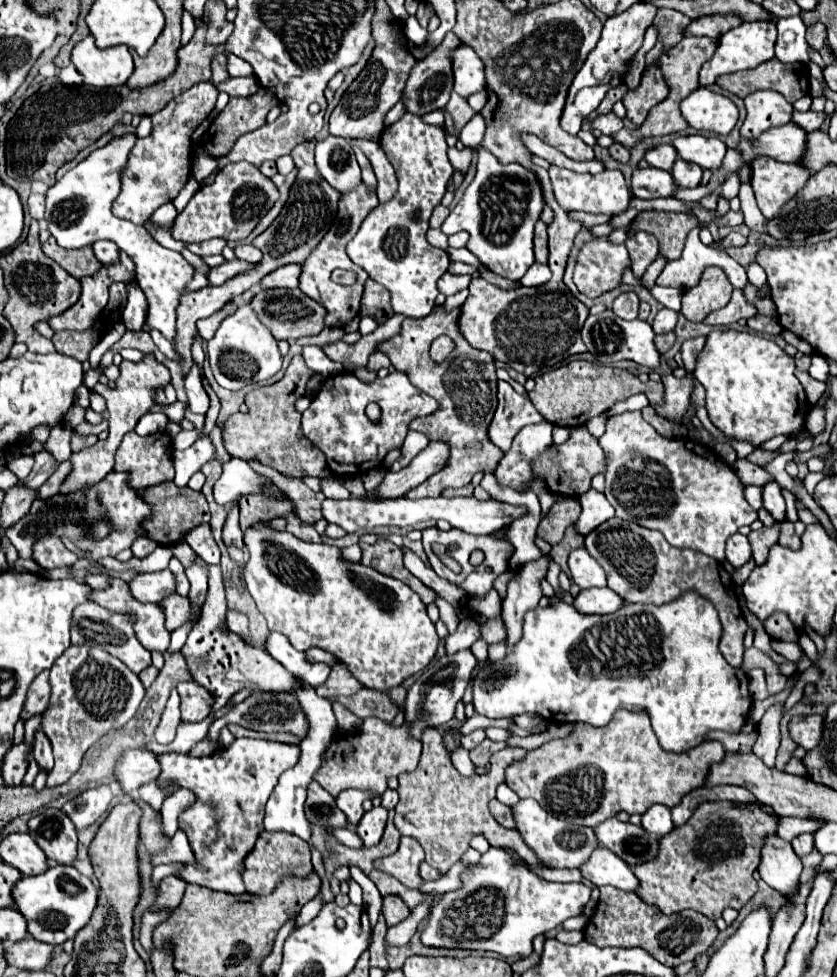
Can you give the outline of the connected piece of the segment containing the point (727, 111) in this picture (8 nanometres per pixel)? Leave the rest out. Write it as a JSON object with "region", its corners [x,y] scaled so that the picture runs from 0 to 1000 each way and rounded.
{"region":[[[833,90],[814,104],[814,117],[821,127],[830,133],[847,133],[854,137],[869,139],[881,127],[883,115],[881,108],[845,90]]]}

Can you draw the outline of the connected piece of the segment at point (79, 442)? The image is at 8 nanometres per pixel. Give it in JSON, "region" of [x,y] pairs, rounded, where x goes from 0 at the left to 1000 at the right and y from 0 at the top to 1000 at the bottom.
{"region":[[[87,444],[85,459],[87,459],[87,463],[94,463],[94,461],[99,461],[99,459],[114,454],[114,452],[116,452],[116,446],[94,446],[94,444]]]}

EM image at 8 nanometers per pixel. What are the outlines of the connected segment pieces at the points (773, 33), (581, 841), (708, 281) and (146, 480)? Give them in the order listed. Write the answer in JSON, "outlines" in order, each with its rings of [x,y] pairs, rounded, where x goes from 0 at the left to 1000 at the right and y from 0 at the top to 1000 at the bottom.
{"outlines":[[[[919,20],[916,23],[888,23],[885,27],[871,31],[869,35],[861,37],[854,55],[840,66],[840,70],[835,74],[835,86],[849,88],[864,76],[895,72],[895,70],[912,66],[914,61],[921,61],[926,57],[926,53],[924,53],[926,39],[928,39],[928,29],[926,29],[926,23],[919,23]]],[[[620,819],[611,827],[611,831],[615,839],[615,850],[622,854],[625,862],[639,872],[642,880],[654,888],[692,888],[713,868],[713,858],[708,847],[677,843],[663,837],[661,833],[651,831],[639,819]]],[[[847,272],[840,276],[830,295],[816,297],[814,321],[826,330],[840,330],[849,319],[871,311],[873,299],[876,293],[866,278],[857,272]]],[[[152,442],[147,446],[147,452],[142,454],[136,470],[136,482],[149,483],[154,487],[152,495],[157,495],[161,502],[173,499],[176,495],[192,495],[204,493],[209,487],[207,481],[207,467],[204,467],[207,450],[200,442],[185,442],[180,446],[164,446],[161,442]]]]}

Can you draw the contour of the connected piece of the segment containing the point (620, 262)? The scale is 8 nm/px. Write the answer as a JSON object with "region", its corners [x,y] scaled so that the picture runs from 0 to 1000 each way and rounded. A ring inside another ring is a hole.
{"region":[[[706,244],[689,260],[685,289],[694,301],[713,305],[743,290],[754,264],[747,250],[730,250],[725,244]]]}

